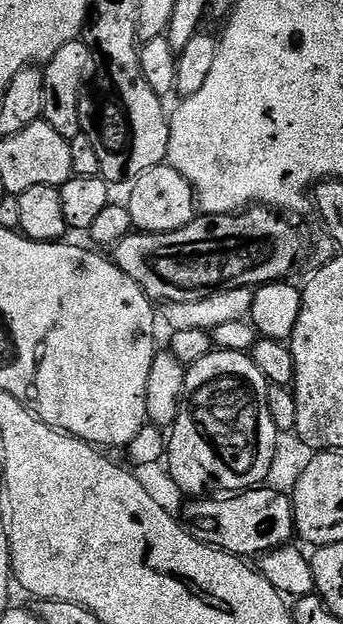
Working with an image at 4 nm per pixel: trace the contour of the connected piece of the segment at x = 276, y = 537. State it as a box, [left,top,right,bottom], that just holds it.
[183,485,295,557]

